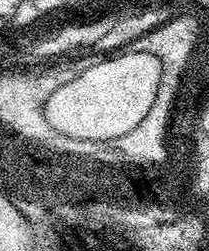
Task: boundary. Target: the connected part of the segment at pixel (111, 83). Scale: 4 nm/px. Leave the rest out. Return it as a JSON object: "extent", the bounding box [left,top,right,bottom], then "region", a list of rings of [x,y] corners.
{"extent":[46,50,159,140],"region":[[[126,50],[99,58],[96,64],[79,70],[73,82],[52,92],[46,105],[49,122],[61,134],[73,139],[104,140],[106,136],[127,132],[151,104],[151,97],[158,86],[159,68],[156,61],[157,57],[151,54]]]}

